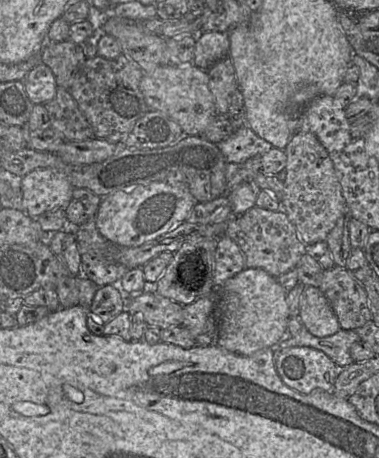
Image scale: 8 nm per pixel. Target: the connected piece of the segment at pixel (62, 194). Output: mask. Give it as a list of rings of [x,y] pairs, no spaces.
[[[37,168],[21,179],[23,211],[31,218],[68,206],[74,187],[67,176],[55,169]]]

